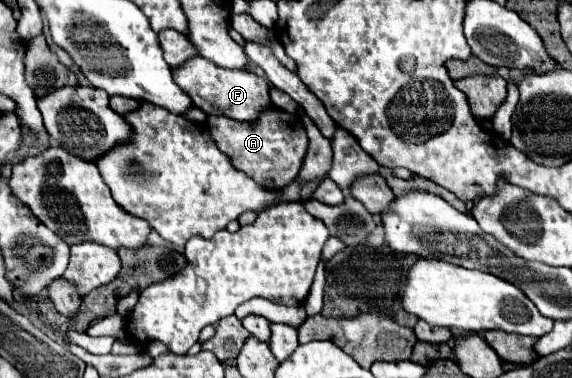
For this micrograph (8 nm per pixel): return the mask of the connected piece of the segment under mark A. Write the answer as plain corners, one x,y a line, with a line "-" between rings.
279,109
263,111
255,123
241,123
229,117
207,117
207,123
219,149
231,157
235,167
239,167
261,187
283,189
297,177
309,143
305,127
297,115
293,115
293,127
283,121
283,111

